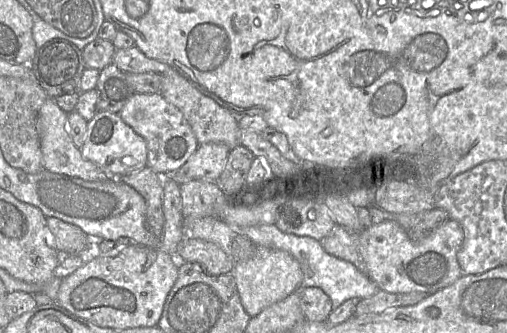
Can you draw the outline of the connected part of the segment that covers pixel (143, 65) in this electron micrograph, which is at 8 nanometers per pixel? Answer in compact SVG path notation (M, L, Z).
M135 45L130 48L116 49L112 63L125 73L155 72L163 74L168 69L172 69L166 63L147 57Z

